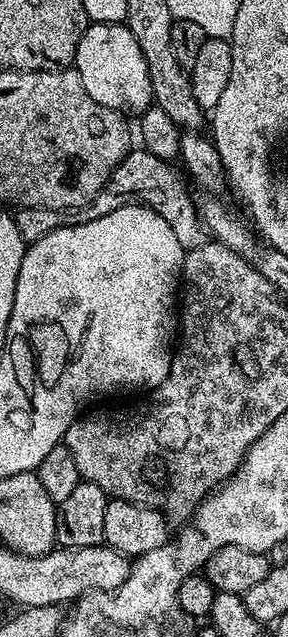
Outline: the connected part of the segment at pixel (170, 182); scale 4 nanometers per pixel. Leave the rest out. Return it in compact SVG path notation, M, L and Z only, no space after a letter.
M133 149L128 152L127 157L122 164L122 175L124 171L124 180L115 187L109 186L107 189L99 191L96 198L88 204L86 211L93 219L102 217L106 213L110 213L114 208L121 206L125 197L140 197L136 195L144 195L152 187L152 199L150 205L162 217L166 217L166 221L170 221L170 225L178 233L184 233L188 223L196 223L198 216L194 206L193 198L184 192L184 187L180 184L180 179L171 171L169 164L165 160L159 159L157 155L152 155L146 149Z

